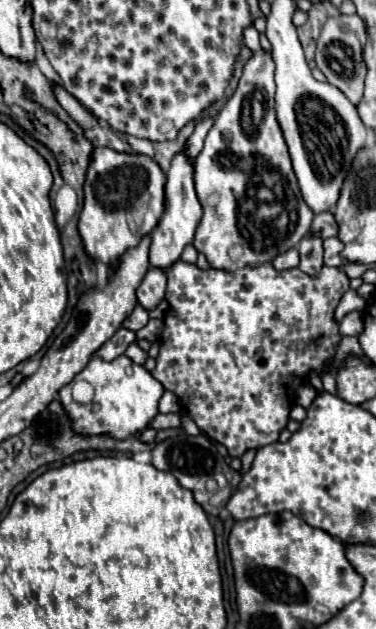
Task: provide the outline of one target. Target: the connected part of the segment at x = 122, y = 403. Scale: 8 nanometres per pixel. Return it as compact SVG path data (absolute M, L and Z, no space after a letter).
M93 356L89 364L75 376L75 380L87 380L95 388L95 396L89 404L77 404L71 398L71 384L59 390L59 398L65 404L75 432L91 434L109 434L117 438L129 438L137 430L143 430L157 416L157 402L163 396L163 386L143 368L129 362L127 356L119 356L111 362Z

